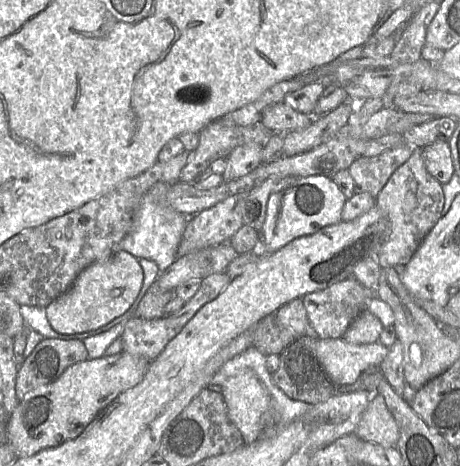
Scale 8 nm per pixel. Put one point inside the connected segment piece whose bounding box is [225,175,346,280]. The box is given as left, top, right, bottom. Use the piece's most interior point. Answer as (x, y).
(310, 203)

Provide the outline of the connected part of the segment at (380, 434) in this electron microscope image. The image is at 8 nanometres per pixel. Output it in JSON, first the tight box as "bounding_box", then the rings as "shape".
{"bounding_box":[354,394,399,447],"shape":[[[372,394],[354,433],[361,440],[386,447],[396,446],[399,428],[382,395]]]}

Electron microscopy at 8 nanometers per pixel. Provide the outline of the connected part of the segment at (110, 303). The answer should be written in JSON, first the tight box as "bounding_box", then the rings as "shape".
{"bounding_box":[46,250,143,334],"shape":[[[116,250],[108,258],[83,269],[72,286],[46,307],[51,327],[60,334],[87,332],[106,325],[126,312],[135,300],[143,282],[143,271],[136,257]]]}

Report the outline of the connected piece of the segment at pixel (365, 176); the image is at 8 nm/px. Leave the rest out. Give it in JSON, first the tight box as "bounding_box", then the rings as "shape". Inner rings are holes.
{"bounding_box":[348,144,414,197],"shape":[[[404,144],[396,148],[386,150],[382,154],[372,157],[360,157],[348,168],[350,176],[355,182],[354,191],[356,194],[367,192],[373,197],[377,197],[386,185],[392,174],[404,164],[413,154],[414,147]]]}

